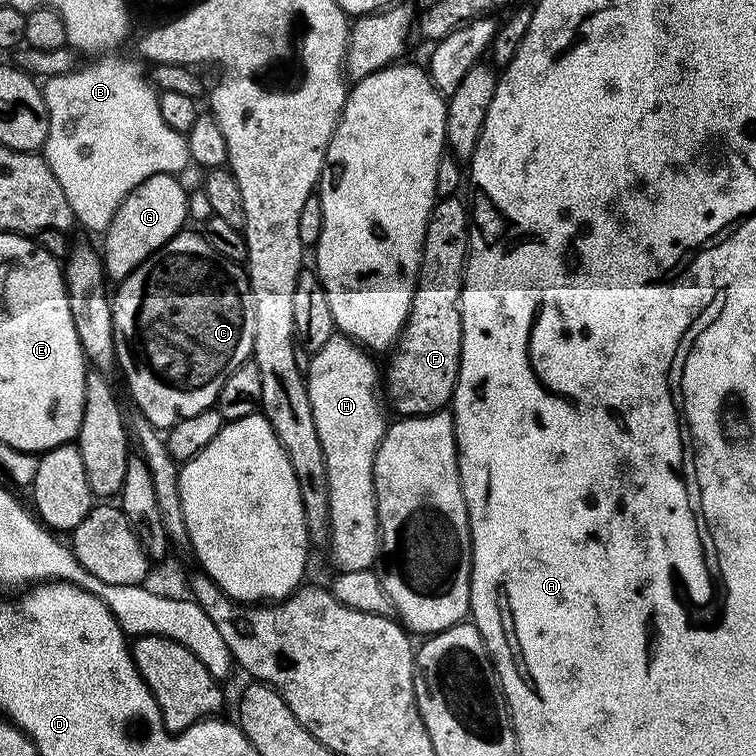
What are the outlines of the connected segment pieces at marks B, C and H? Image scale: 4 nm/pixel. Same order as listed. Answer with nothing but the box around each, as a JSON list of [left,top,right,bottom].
[[42,56,190,232],[112,230,254,430],[306,334,386,572]]

